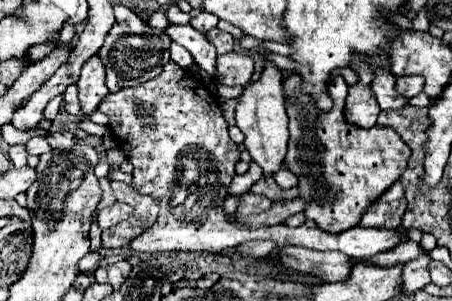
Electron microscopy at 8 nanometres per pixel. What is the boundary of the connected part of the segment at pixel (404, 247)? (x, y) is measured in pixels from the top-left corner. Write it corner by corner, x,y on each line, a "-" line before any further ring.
404,238
396,248
388,250
388,252
382,252
382,254
378,254
374,258
368,258
366,262
376,262
378,266
392,266
392,264
410,262
410,260
422,256
422,254
424,252
422,252
422,248
416,242
412,242
410,238

